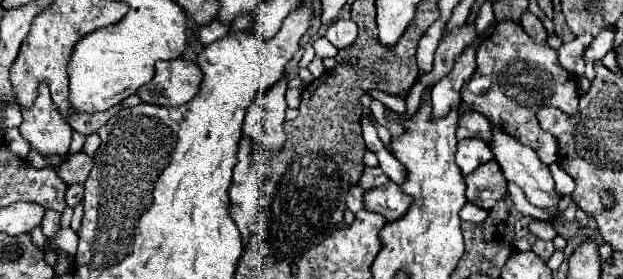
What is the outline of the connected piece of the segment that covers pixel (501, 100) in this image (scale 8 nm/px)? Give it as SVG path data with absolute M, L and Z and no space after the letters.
M499 22L493 34L477 46L477 74L485 74L491 80L491 88L483 94L471 92L471 110L481 112L511 138L533 148L541 162L553 164L559 158L557 140L539 126L535 112L543 106L555 106L567 116L573 116L579 108L577 80L559 66L557 50L549 44L533 42L527 32L513 22Z

